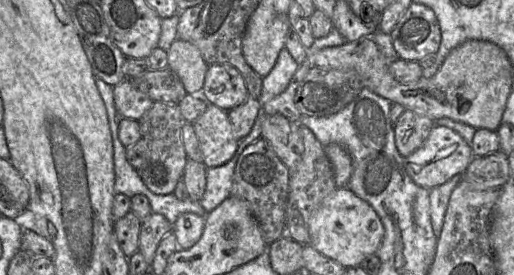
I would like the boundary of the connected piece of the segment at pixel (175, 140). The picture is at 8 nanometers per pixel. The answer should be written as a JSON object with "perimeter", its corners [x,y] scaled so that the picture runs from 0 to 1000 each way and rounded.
{"perimeter":[[[302,371],[268,444],[274,495],[288,520],[286,575],[268,615],[268,633],[300,705],[333,705],[354,647],[366,582],[354,509],[354,465],[362,440],[352,418],[346,378]]]}

